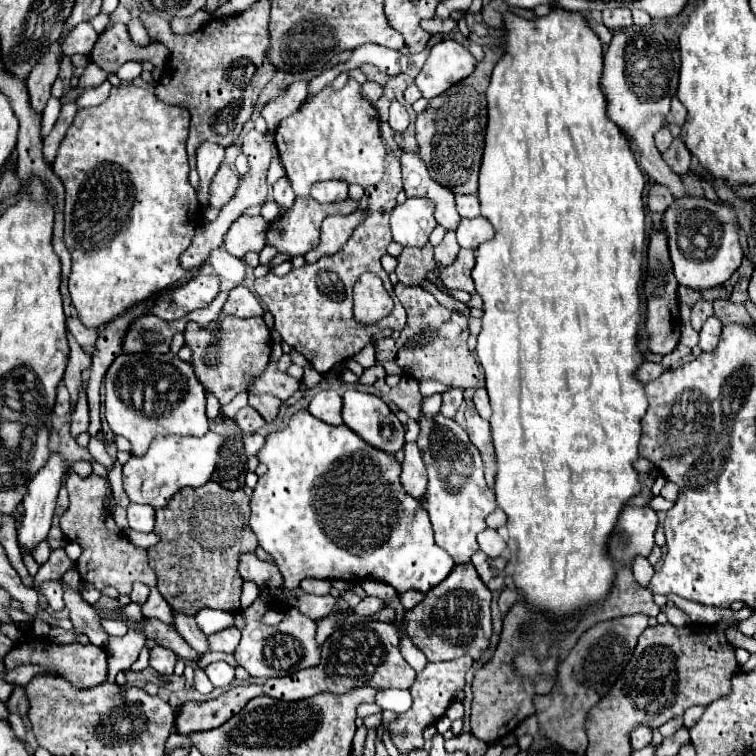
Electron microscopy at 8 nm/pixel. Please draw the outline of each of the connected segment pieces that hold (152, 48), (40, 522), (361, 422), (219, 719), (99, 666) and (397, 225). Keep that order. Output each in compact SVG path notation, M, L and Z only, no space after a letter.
M113 24L107 28L95 48L91 50L91 62L95 62L105 72L117 72L125 62L151 60L157 68L163 68L169 58L169 48L161 42L139 46L131 40L125 24Z
M53 450L47 464L31 478L31 482L27 486L27 494L23 498L25 514L23 514L21 528L19 528L19 544L21 546L31 550L33 546L37 546L41 540L47 538L47 532L51 528L51 518L53 518L53 512L55 512L55 504L57 504L57 494L59 494L59 488L61 488L61 482L65 478L67 470L69 470L67 460L59 452Z
M359 390L343 392L343 422L357 432L373 448L395 454L403 448L405 430L389 406L373 396Z
M243 684L223 692L215 700L207 702L185 702L179 706L177 714L177 732L191 734L213 730L225 724L231 716L235 716L251 698L263 696L263 688L259 684Z
M41 638L33 644L29 642L21 642L17 644L7 656L5 656L5 668L13 670L19 664L39 664L39 666L53 666L53 670L63 676L65 680L69 680L73 686L77 686L79 690L83 688L93 688L99 686L107 680L107 654L103 648L93 646L93 644L71 644L71 646L59 646L59 644L51 644L51 640Z
M407 198L391 212L391 238L401 246L425 246L431 230L437 226L433 218L433 202L427 198Z

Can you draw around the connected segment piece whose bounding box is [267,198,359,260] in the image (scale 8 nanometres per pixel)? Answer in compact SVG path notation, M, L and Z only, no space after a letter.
M297 198L295 206L291 210L287 210L285 214L281 214L279 218L275 218L273 222L269 222L267 226L267 246L277 248L279 254L289 254L291 260L297 256L305 256L309 250L313 250L319 242L319 226L323 222L323 218L331 216L331 214L351 214L355 212L359 206L359 202L353 200L343 200L343 202L333 202L333 204L319 204L313 198Z

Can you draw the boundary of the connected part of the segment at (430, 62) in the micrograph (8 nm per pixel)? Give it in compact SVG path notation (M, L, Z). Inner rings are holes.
M443 40L431 48L425 66L415 78L415 84L423 98L431 100L433 96L443 94L455 82L469 76L475 70L475 64L477 60L463 44L455 40Z

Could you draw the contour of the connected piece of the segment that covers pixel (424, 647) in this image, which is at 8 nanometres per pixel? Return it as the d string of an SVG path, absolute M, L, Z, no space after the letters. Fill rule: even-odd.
M471 562L457 564L445 582L437 584L425 594L421 604L405 614L405 628L409 638L427 660L453 660L459 656L471 656L479 660L481 652L489 644L491 636L491 592L481 582Z

